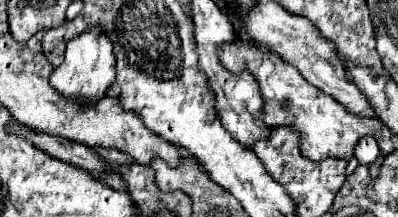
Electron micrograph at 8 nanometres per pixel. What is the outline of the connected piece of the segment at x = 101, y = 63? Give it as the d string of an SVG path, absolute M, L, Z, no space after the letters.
M101 26L87 28L77 38L67 42L65 60L59 68L53 70L51 84L61 92L63 96L77 96L83 100L99 100L105 96L107 88L115 82L115 54L113 54L113 42L105 36Z

